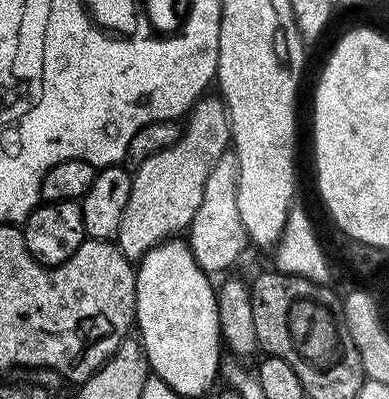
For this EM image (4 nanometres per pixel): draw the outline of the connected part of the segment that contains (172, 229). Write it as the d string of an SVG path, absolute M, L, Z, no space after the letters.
M203 97L194 103L176 144L137 163L132 174L132 196L128 196L128 208L124 208L116 235L116 245L125 258L141 260L154 246L173 239L178 236L173 234L181 230L183 233L196 216L196 208L200 208L200 200L204 200L208 172L216 168L231 145L230 118L225 105L217 97L210 97Z

